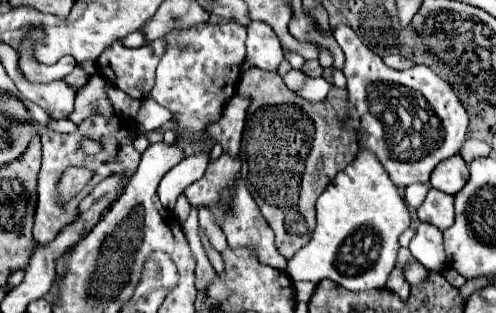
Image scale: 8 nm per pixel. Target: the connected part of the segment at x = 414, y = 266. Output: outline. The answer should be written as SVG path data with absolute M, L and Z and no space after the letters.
M410 258L410 262L408 262L406 268L404 268L404 276L406 276L406 280L408 280L410 284L420 284L422 280L426 280L428 270L426 270L416 258Z

